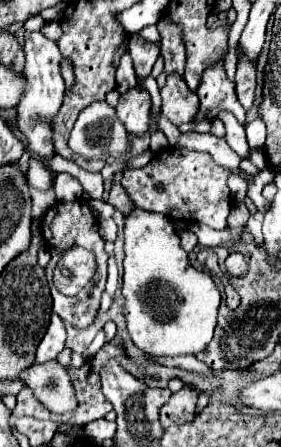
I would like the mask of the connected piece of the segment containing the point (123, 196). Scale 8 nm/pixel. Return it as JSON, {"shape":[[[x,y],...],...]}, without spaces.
{"shape":[[[121,172],[115,174],[113,188],[111,188],[111,192],[109,192],[109,200],[107,200],[107,202],[111,202],[123,216],[127,216],[127,214],[135,208],[135,204],[131,202],[131,198],[127,196],[127,192],[119,186],[119,178],[121,178]]]}

